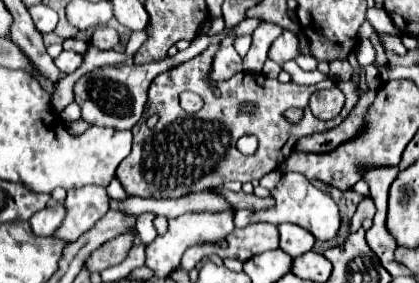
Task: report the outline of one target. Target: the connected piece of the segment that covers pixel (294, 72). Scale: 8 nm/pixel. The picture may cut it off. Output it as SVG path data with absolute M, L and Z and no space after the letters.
M291 60L291 62L285 62L285 64L283 64L283 70L289 72L289 74L293 76L293 82L297 82L297 84L317 84L317 82L329 78L327 74L321 74L319 70L303 72L303 70L293 62L293 60Z

